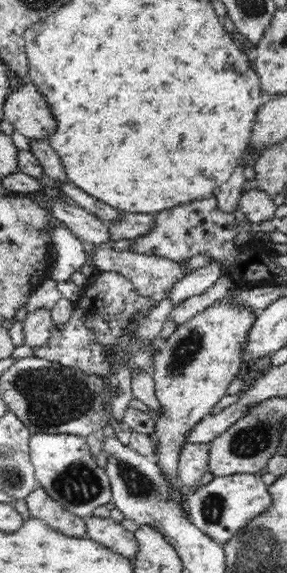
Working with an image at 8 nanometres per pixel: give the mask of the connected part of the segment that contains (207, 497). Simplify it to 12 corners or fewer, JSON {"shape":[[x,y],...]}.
{"shape":[[260,474],[216,475],[180,503],[228,542],[271,505]]}

